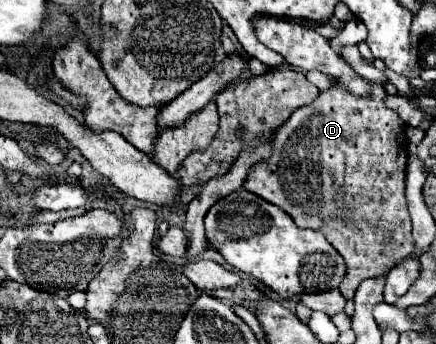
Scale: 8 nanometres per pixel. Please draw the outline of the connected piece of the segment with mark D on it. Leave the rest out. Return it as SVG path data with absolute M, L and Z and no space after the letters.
M337 84L331 90L321 92L311 106L295 110L271 140L271 160L259 162L259 166L247 174L247 182L243 186L285 210L299 228L321 230L325 234L347 262L347 276L339 286L347 300L353 300L359 282L387 274L393 264L407 258L415 248L405 198L405 164L409 156L405 122L397 112L385 106L385 88L377 84L371 86L373 98L359 98Z

